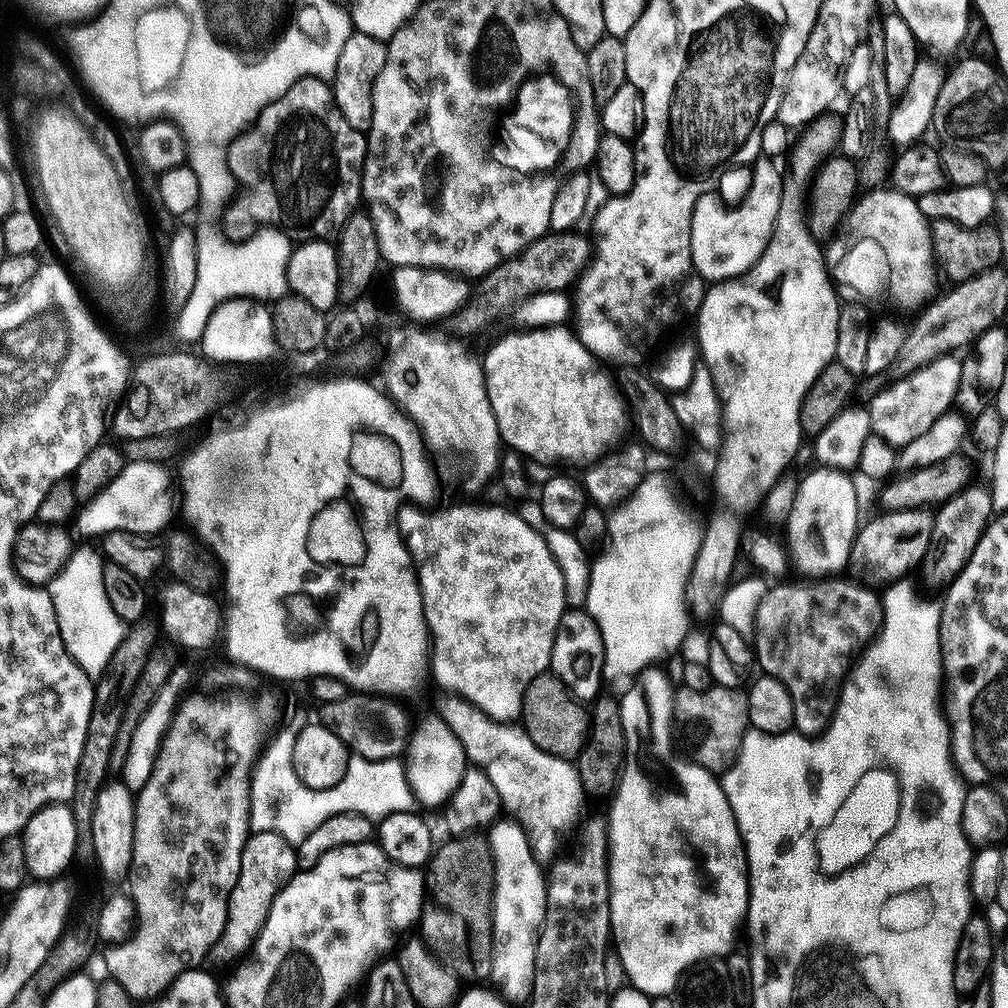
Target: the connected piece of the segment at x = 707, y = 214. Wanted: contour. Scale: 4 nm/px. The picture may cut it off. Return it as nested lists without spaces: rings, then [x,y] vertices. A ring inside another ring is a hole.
[[[761,155],[759,159],[751,165],[752,185],[743,201],[731,206],[725,204],[716,194],[705,194],[696,203],[696,208],[692,211],[692,221],[690,222],[690,250],[692,251],[692,261],[696,267],[696,273],[706,282],[723,282],[738,276],[743,276],[758,262],[762,250],[772,237],[774,222],[778,218],[778,210],[782,206],[782,190],[784,189],[784,176],[782,168],[775,159]]]

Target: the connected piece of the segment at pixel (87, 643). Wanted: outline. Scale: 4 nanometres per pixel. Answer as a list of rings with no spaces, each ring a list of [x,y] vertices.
[[[73,547],[62,570],[47,584],[58,618],[58,630],[66,650],[78,662],[84,673],[93,678],[103,677],[109,671],[120,644],[126,635],[126,625],[114,614],[110,598],[106,598],[104,569],[106,561],[99,551],[92,548]]]

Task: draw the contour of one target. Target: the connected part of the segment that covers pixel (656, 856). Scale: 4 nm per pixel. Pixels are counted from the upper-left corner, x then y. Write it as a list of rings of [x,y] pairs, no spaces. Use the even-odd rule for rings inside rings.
[[[660,666],[643,668],[634,677],[631,684],[619,697],[622,714],[622,730],[624,731],[624,767],[620,770],[620,781],[611,797],[612,810],[607,815],[608,840],[608,885],[610,886],[610,926],[612,927],[611,943],[614,945],[614,956],[620,959],[624,972],[628,975],[627,983],[648,997],[668,996],[677,991],[682,977],[697,964],[713,958],[724,958],[737,947],[736,931],[741,931],[748,915],[748,856],[744,852],[744,840],[734,818],[734,810],[730,810],[730,802],[724,793],[723,783],[713,773],[707,772],[701,764],[687,755],[679,756],[672,747],[676,744],[676,736],[672,733],[672,724],[677,723],[676,693],[672,688],[672,680],[660,669]]]

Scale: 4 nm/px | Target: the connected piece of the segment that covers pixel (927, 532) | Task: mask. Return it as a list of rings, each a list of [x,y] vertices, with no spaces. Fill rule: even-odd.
[[[928,508],[879,515],[874,520],[865,519],[861,523],[860,531],[856,533],[856,541],[852,547],[850,564],[853,569],[856,567],[857,577],[873,585],[888,586],[897,580],[905,579],[909,575],[908,571],[920,559],[923,561],[929,555],[934,543],[933,530],[936,517]]]

